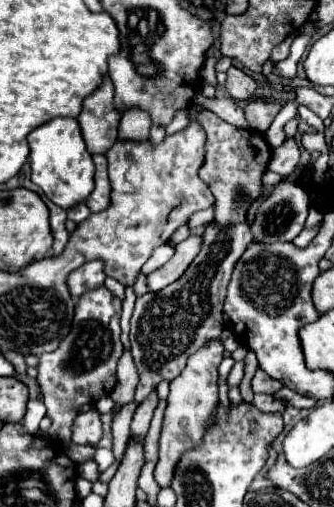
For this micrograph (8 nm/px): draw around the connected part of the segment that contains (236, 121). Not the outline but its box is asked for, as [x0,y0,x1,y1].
[195,93,249,129]

